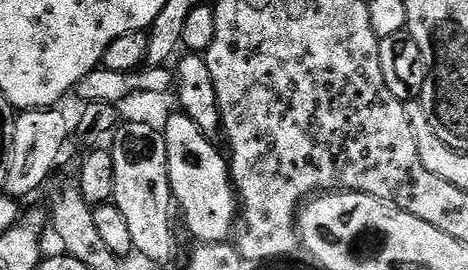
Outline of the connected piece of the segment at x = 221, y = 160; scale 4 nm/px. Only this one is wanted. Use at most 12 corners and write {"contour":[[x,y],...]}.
{"contour":[[163,124],[173,199],[194,241],[224,244],[239,212],[220,147]]}

